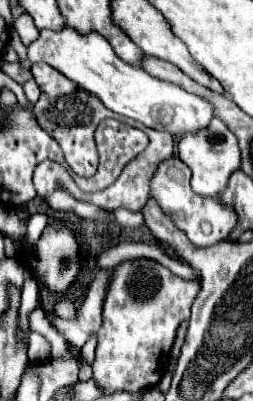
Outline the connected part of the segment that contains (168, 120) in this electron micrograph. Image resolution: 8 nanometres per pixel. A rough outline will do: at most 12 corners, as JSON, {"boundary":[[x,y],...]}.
{"boundary":[[42,29],[50,63],[110,111],[174,137],[214,107],[122,61],[98,33]]}

